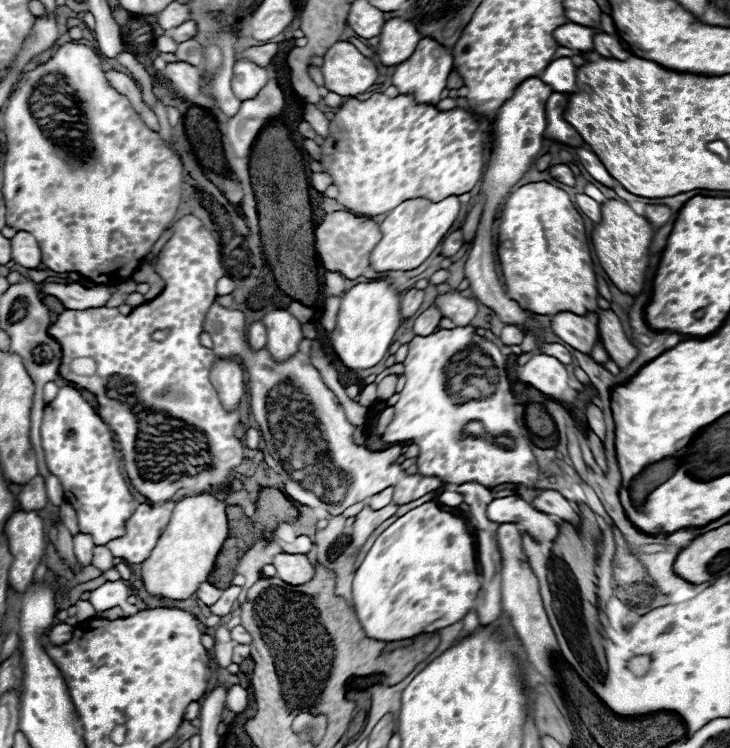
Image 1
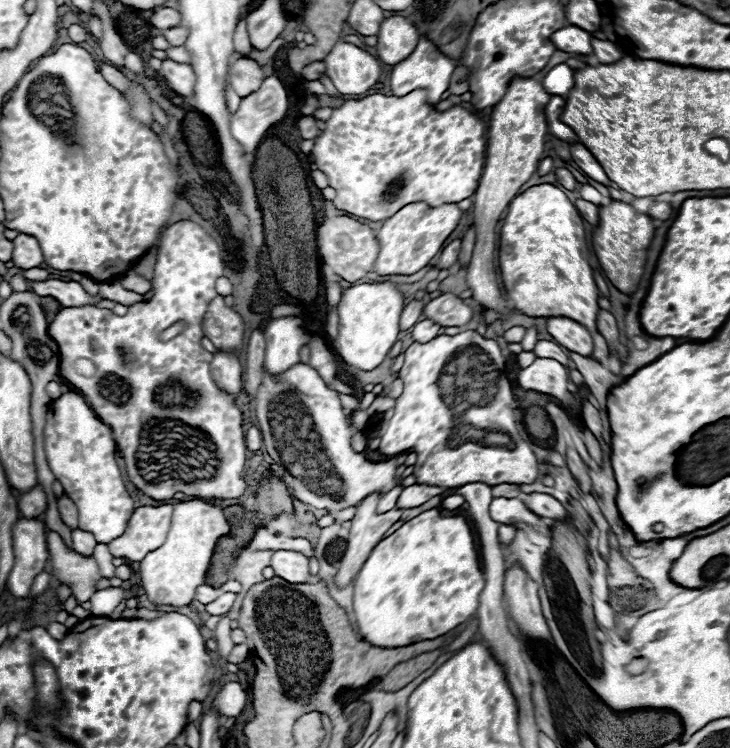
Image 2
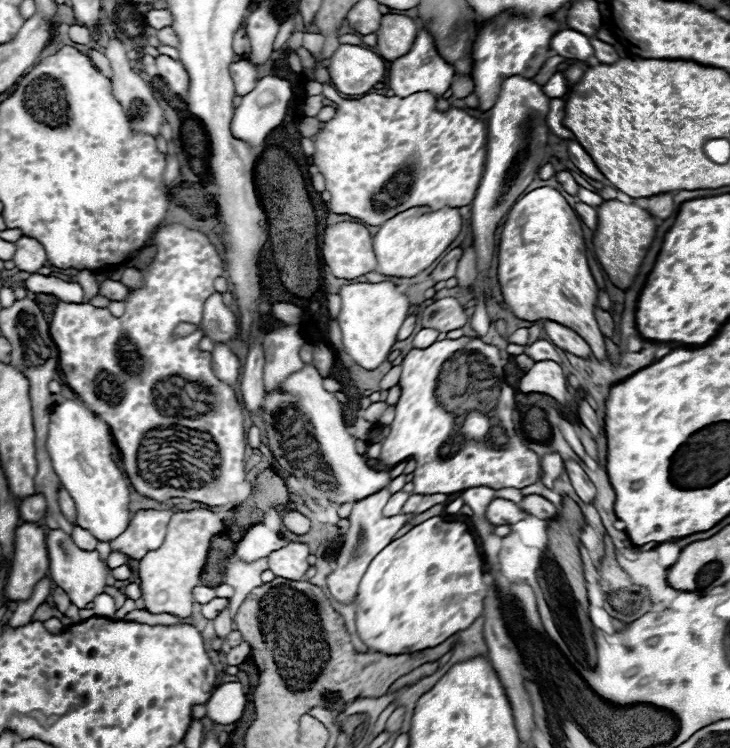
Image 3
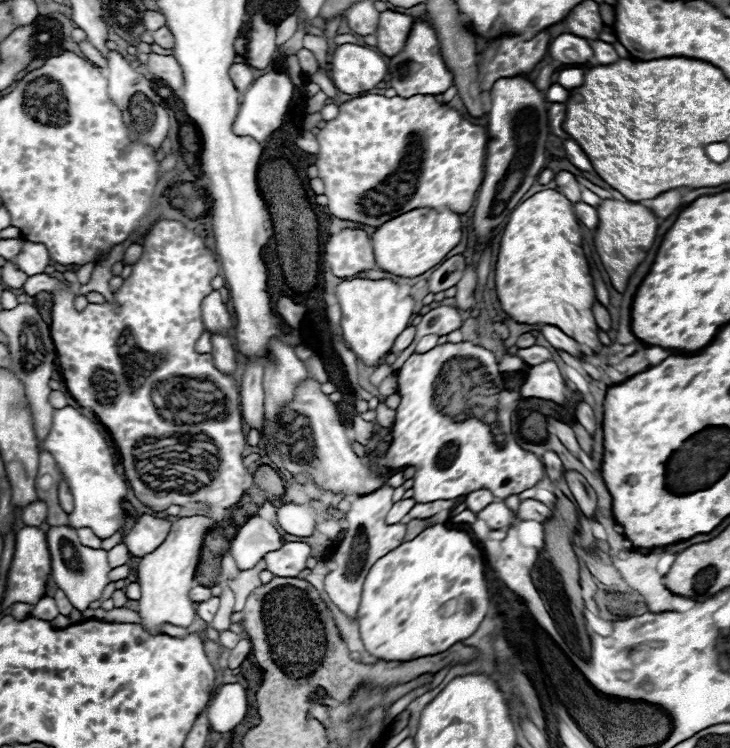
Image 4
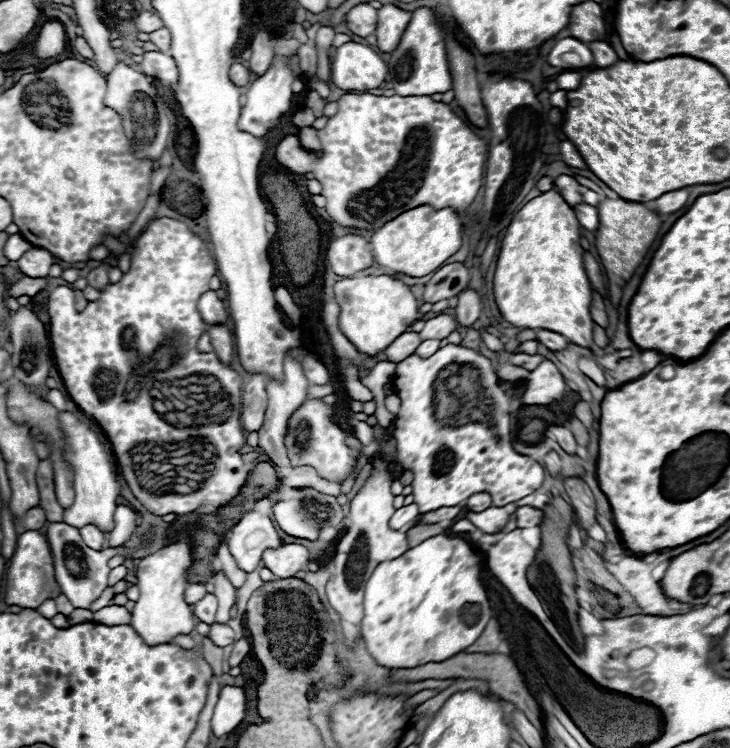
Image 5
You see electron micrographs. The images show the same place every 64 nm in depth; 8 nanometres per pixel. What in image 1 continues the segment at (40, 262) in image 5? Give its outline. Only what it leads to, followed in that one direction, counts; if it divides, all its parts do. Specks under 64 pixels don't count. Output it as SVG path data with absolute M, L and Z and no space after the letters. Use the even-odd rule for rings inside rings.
M16 232L14 238L10 238L12 246L12 260L24 268L38 268L42 262L40 246L28 232Z

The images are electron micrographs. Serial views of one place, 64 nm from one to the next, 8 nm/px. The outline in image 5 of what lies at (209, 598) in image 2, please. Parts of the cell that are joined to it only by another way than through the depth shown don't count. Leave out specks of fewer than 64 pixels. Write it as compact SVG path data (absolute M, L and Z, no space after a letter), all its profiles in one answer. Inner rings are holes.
M190 584L190 586L186 588L186 592L184 592L184 600L186 600L188 604L194 604L194 602L202 600L206 594L208 594L208 592L206 592L204 584Z

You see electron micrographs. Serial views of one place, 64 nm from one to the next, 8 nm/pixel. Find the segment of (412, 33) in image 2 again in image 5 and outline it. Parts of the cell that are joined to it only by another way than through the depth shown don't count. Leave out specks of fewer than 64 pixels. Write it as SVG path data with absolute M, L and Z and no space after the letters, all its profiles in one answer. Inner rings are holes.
M384 4L378 10L378 26L376 26L376 38L378 48L382 52L392 52L400 44L400 38L410 22L412 14L406 10L400 10L392 4Z

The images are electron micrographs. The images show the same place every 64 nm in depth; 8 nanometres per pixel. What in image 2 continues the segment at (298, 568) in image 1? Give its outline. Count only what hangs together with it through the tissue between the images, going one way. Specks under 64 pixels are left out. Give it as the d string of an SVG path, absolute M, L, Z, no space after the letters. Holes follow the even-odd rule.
M278 550L272 554L270 566L274 568L278 578L284 578L286 582L292 584L304 584L310 580L310 568L308 568L308 558L300 552L288 552L288 550Z

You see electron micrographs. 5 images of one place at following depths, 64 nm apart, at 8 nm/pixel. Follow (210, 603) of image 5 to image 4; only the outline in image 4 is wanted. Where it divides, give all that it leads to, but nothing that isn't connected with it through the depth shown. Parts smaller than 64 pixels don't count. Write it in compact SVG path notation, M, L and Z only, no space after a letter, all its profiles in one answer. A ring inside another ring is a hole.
M212 596L210 600L206 600L206 602L200 602L198 604L198 616L204 620L204 622L212 622L212 618L214 618L214 614L216 614L216 610L218 610L218 606L220 606L220 600L216 598L216 596Z

